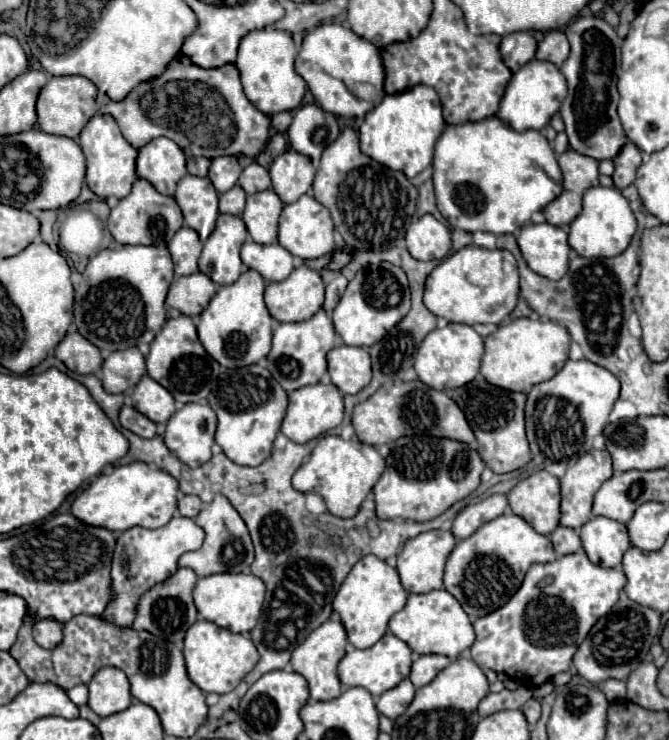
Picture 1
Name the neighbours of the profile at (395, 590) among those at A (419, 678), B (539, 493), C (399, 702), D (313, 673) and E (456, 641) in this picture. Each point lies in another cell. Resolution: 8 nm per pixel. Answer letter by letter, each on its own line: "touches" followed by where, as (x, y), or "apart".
A: apart
B: apart
C: apart
D: touches (344, 629)
E: touches (397, 611)

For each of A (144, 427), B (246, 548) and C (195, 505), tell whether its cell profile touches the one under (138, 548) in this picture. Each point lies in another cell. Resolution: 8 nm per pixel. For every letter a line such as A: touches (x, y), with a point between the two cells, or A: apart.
A: apart
B: touches (199, 547)
C: touches (184, 516)

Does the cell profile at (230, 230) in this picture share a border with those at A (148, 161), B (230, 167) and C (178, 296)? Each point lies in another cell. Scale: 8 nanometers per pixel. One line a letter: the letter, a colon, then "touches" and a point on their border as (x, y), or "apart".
A: apart
B: apart
C: touches (208, 277)

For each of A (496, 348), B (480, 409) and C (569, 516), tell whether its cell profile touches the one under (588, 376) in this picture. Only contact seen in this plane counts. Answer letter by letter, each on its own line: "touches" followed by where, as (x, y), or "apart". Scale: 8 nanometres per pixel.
A: touches (548, 378)
B: touches (524, 424)
C: touches (586, 452)

